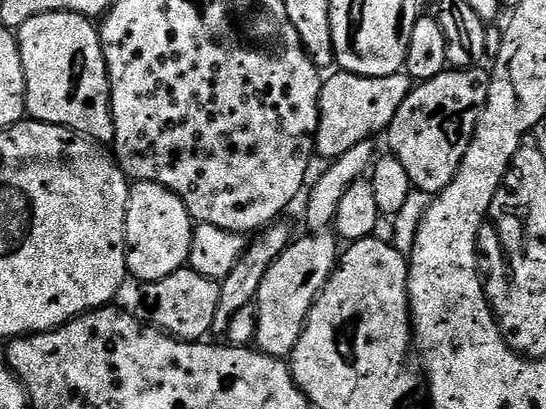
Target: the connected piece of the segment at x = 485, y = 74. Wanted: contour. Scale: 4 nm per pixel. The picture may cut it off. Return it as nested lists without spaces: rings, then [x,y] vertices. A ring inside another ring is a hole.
[[[449,69],[438,77],[417,82],[406,97],[406,101],[402,101],[402,109],[394,113],[394,121],[386,132],[387,150],[395,155],[398,161],[402,161],[402,166],[406,168],[415,190],[424,191],[435,197],[448,188],[450,181],[454,181],[466,157],[466,149],[470,149],[470,141],[486,109],[486,101],[490,93],[491,74],[487,70],[480,70],[484,69]]]

